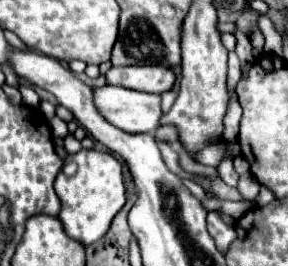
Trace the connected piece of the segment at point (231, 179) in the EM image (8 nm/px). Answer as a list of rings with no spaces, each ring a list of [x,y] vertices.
[[[224,160],[224,162],[218,166],[218,172],[220,172],[220,178],[222,178],[228,186],[236,186],[236,184],[238,184],[238,174],[234,172],[232,160]]]

